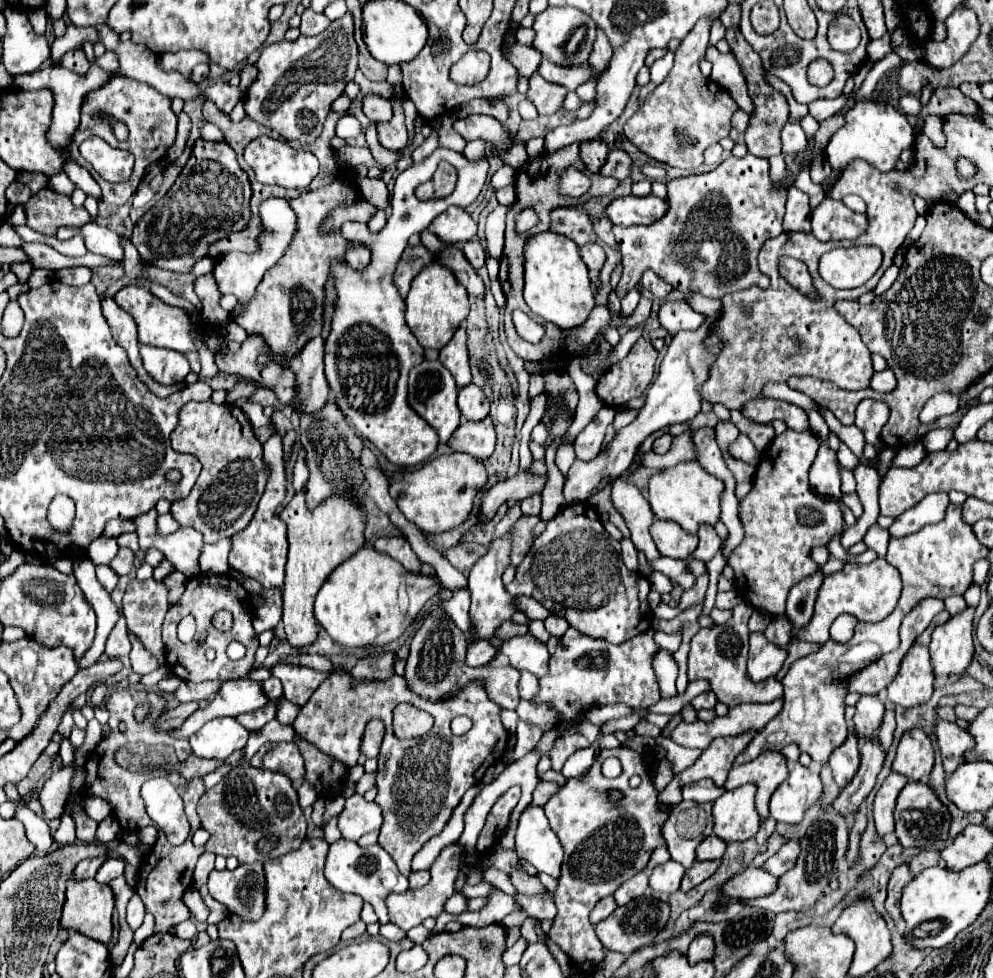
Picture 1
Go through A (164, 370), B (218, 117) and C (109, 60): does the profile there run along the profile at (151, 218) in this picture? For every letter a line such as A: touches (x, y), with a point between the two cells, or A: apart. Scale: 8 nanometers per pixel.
A: apart
B: touches (237, 160)
C: apart

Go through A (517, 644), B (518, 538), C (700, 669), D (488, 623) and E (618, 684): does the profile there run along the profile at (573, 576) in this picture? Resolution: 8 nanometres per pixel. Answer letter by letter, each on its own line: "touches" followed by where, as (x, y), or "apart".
A: apart
B: touches (526, 554)
C: apart
D: touches (509, 592)
E: touches (603, 639)

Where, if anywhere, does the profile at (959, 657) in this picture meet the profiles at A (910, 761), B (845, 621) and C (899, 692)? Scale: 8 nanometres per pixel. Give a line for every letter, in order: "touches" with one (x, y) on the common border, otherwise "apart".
A: apart
B: apart
C: touches (930, 662)

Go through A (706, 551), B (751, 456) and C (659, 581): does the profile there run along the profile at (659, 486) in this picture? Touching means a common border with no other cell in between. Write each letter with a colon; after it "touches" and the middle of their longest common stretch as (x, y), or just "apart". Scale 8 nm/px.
A: touches (702, 524)
B: apart
C: apart

